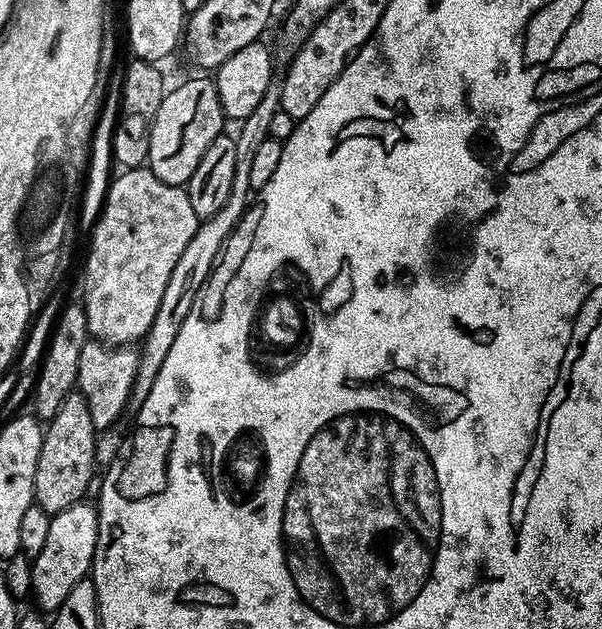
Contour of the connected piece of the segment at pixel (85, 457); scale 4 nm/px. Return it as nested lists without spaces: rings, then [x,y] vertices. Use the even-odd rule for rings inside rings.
[[[72,392],[60,404],[54,418],[49,419],[42,436],[40,460],[36,464],[34,501],[52,516],[64,508],[75,506],[87,497],[86,489],[94,478],[96,467],[96,431],[92,424],[92,412],[88,410],[86,397]]]

